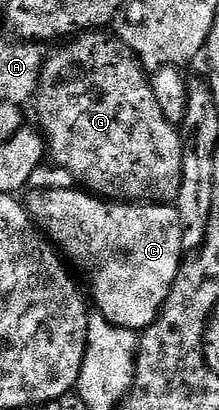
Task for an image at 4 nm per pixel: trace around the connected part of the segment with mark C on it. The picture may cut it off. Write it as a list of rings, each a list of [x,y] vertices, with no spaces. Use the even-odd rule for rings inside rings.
[[[84,189],[73,190],[77,191],[41,191],[38,195],[33,195],[30,199],[27,199],[27,210],[34,224],[40,228],[45,238],[53,244],[54,248],[56,248],[74,268],[77,266],[83,274],[89,275],[89,283],[93,286],[93,299],[97,302],[96,310],[100,315],[103,316],[108,323],[113,323],[117,327],[125,327],[129,331],[140,333],[156,321],[158,315],[161,313],[162,307],[164,307],[167,301],[167,297],[171,293],[173,282],[175,282],[177,276],[181,274],[183,252],[181,249],[181,226],[179,225],[179,213],[177,212],[177,208],[173,205],[142,205],[139,203],[106,201]]]

